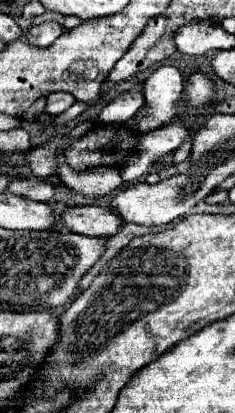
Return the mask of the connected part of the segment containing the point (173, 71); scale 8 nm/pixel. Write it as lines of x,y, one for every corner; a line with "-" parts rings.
160,66
152,72
150,80
144,82
146,104
152,104
152,114
138,122
140,132
160,128
176,116
176,106
180,102
180,92
184,84
184,70
176,66

